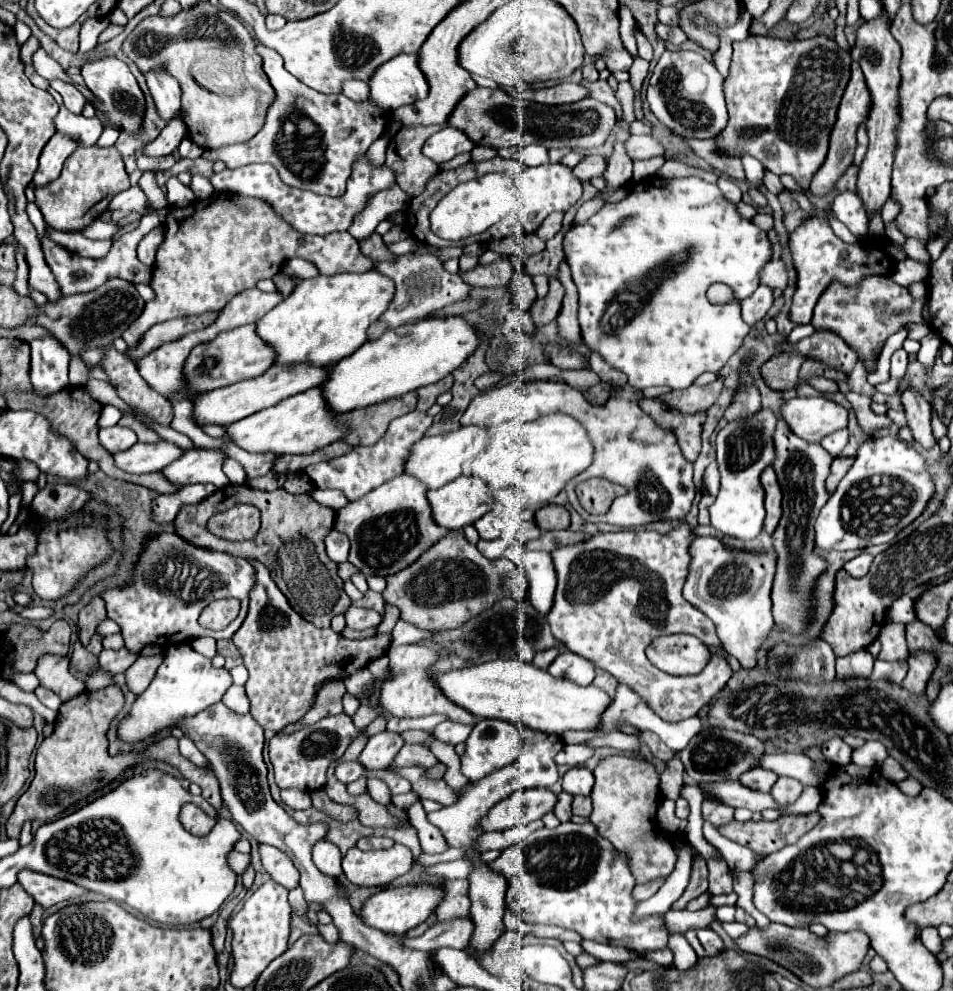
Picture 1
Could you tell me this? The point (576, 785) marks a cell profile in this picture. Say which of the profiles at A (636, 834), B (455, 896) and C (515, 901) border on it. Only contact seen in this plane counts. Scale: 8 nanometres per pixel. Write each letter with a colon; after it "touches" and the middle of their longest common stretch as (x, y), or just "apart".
A: touches (593, 782)
B: apart
C: apart

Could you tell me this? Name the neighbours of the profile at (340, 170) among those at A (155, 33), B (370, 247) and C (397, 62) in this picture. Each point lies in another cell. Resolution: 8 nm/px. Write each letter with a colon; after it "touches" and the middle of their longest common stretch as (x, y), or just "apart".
A: touches (266, 109)
B: apart
C: touches (379, 106)

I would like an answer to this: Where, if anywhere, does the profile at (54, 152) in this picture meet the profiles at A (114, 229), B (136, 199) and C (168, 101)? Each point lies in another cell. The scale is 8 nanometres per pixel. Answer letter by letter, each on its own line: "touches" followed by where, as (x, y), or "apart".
A: apart
B: apart
C: apart

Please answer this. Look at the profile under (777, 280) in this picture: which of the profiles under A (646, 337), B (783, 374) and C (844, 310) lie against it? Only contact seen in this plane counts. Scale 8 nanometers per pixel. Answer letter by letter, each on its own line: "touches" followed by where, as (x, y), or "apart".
A: touches (759, 271)
B: apart
C: apart

